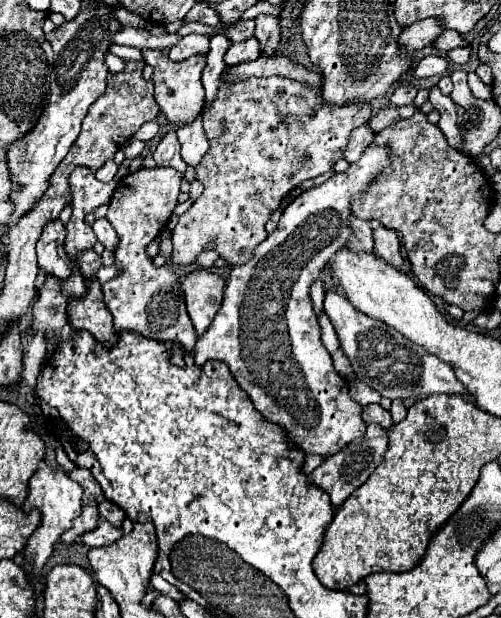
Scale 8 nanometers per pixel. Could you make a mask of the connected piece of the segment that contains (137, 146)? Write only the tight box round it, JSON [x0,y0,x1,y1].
[122,139,146,160]

